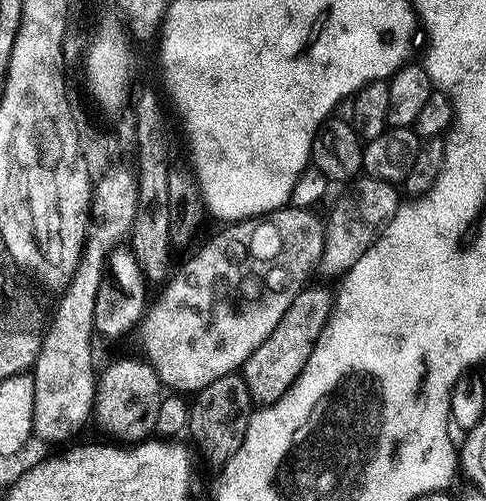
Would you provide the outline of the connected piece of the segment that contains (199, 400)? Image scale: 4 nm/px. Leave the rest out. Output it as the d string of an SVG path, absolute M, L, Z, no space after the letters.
M242 372L221 375L221 379L213 379L207 387L201 387L198 393L190 398L189 419L187 429L195 440L194 448L203 452L203 457L214 467L222 467L241 447L241 439L245 439L245 427L253 412L253 402L249 395L249 387L245 387Z

